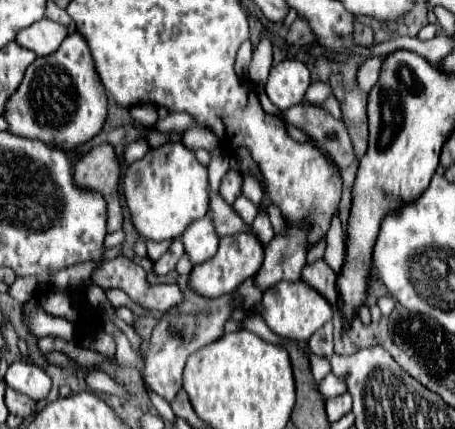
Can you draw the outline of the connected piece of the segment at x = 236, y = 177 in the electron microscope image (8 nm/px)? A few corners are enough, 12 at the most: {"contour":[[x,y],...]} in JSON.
{"contour":[[229,169],[221,181],[219,195],[231,203],[241,195],[243,177]]}

